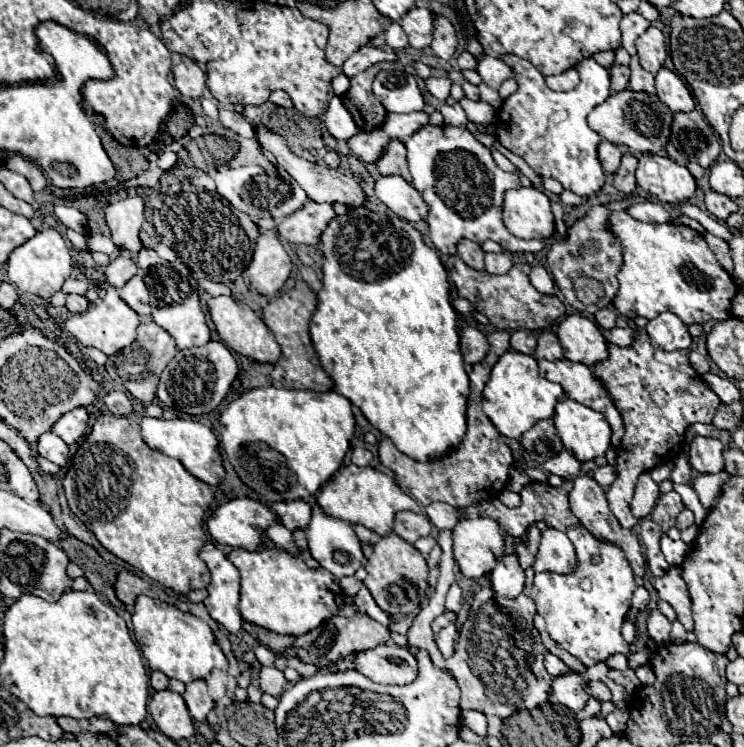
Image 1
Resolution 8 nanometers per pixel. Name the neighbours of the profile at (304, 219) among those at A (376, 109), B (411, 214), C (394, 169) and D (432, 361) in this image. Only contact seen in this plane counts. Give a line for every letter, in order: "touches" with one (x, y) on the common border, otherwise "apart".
A: apart
B: apart
C: apart
D: touches (325, 228)

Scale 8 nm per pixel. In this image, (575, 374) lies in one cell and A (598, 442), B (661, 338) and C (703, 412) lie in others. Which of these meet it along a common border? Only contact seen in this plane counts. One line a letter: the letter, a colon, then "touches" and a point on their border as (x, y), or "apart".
A: touches (595, 411)
B: apart
C: touches (611, 401)

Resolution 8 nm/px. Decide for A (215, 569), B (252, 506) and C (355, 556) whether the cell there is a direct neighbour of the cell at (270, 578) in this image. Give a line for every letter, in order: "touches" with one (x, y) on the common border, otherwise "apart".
A: touches (240, 584)
B: touches (247, 549)
C: touches (329, 571)

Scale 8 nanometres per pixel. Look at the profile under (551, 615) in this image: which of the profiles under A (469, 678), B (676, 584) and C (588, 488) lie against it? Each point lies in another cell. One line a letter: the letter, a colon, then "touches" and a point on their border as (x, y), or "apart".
A: touches (531, 596)
B: apart
C: touches (613, 545)

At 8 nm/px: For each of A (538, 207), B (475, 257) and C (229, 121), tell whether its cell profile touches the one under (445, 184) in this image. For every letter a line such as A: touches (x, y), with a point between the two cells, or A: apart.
A: touches (505, 224)
B: touches (467, 239)
C: apart

